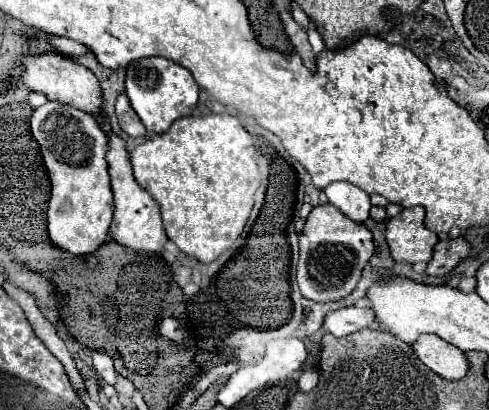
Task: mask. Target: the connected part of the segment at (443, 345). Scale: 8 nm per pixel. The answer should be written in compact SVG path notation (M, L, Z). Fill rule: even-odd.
M431 334L415 342L413 350L423 364L427 364L435 374L451 382L461 380L471 368L471 362L467 360L463 350L451 346L449 342L441 342L441 338L435 338Z

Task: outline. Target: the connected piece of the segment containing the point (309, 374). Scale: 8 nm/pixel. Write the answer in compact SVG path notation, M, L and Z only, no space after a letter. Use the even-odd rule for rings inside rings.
M316 368L306 369L303 374L301 374L301 378L299 378L299 390L303 390L303 392L309 392L309 390L313 390L315 386L317 386L317 380L319 380L319 371Z

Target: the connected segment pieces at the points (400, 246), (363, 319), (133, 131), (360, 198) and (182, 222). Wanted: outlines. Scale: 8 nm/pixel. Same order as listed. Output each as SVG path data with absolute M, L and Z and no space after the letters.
M423 206L405 208L399 216L387 220L387 244L393 260L405 260L409 264L429 262L437 234L425 226Z
M365 306L339 308L335 312L329 312L323 320L323 330L333 334L335 338L349 336L367 326L375 326L375 320L373 320L371 310Z
M121 92L121 94L117 96L115 112L117 112L117 118L119 118L121 128L123 128L129 136L133 136L133 138L137 138L137 136L147 136L147 130L145 130L145 126L141 124L139 116L135 114L135 110L131 108L129 98L127 98L125 92Z
M331 182L323 190L329 198L329 204L337 206L345 216L349 216L355 222L365 222L369 218L369 194L353 186L351 182Z
M185 116L175 120L165 134L153 136L139 144L131 154L131 164L137 184L159 202L169 240L173 240L187 256L195 256L199 262L211 264L239 238L251 214L253 196L261 184L261 170L255 160L255 152L255 140L241 126L237 116Z

